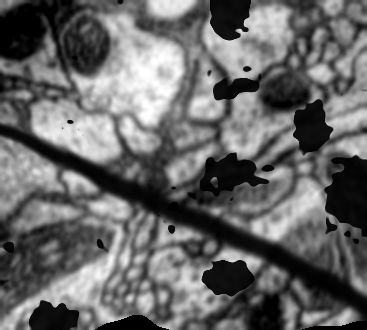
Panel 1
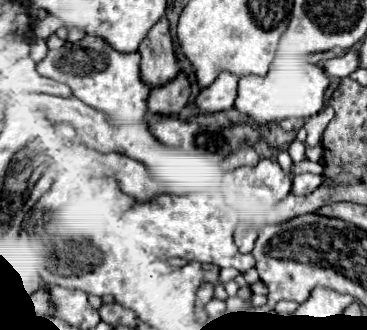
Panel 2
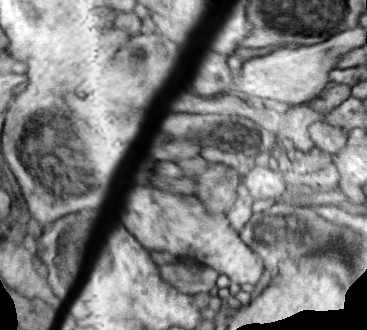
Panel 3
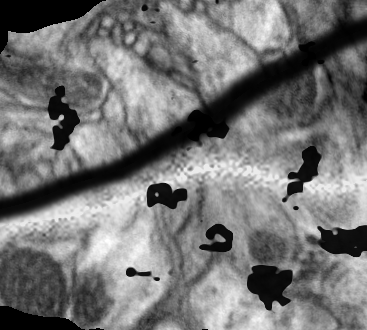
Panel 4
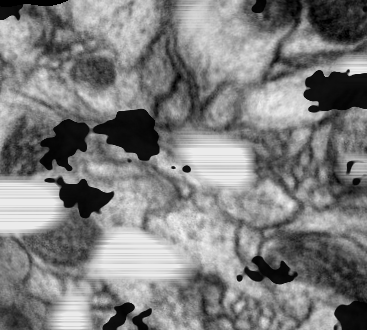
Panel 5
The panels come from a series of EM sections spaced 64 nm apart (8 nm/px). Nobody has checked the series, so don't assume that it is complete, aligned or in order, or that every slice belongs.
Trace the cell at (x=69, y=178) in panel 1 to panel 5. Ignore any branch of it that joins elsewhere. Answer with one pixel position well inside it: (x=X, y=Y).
(x=322, y=198)

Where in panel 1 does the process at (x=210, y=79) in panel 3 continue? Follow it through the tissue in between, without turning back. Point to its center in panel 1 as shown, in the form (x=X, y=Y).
(x=137, y=141)

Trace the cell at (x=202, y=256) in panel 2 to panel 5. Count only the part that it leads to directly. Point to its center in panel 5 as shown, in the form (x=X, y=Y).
(x=196, y=234)

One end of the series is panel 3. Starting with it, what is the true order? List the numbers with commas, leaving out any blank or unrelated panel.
3, 4, 5, 2, 1

